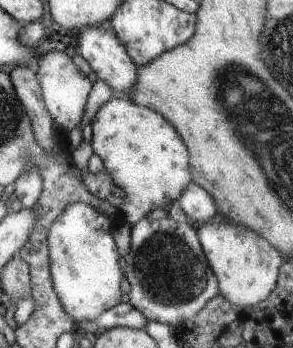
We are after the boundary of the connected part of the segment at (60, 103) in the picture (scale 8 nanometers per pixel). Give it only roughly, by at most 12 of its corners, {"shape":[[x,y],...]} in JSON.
{"shape":[[45,48],[34,71],[54,125],[80,122],[92,82]]}

